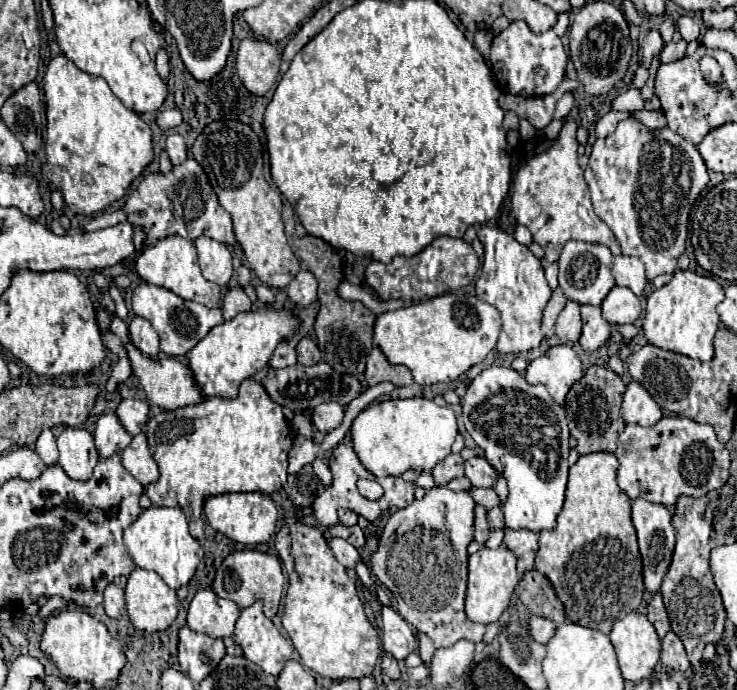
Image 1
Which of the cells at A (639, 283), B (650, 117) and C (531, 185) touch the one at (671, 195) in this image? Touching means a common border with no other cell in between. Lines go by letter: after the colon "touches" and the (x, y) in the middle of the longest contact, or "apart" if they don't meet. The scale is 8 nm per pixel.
A: touches (641, 262)
B: touches (645, 124)
C: touches (599, 216)

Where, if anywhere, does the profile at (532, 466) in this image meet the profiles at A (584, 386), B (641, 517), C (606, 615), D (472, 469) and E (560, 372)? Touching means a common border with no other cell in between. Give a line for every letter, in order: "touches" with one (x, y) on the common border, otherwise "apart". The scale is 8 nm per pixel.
A: touches (567, 420)
B: apart
C: touches (561, 507)
D: touches (490, 464)
E: touches (544, 387)

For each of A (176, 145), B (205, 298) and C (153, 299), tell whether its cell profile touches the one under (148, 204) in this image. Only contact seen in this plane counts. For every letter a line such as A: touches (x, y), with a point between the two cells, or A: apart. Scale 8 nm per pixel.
A: touches (181, 163)
B: touches (171, 236)
C: apart

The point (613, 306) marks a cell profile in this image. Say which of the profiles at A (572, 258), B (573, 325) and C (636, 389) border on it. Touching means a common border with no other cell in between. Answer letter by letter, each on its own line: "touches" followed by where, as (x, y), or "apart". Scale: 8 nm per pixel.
A: touches (606, 296)
B: apart
C: apart

